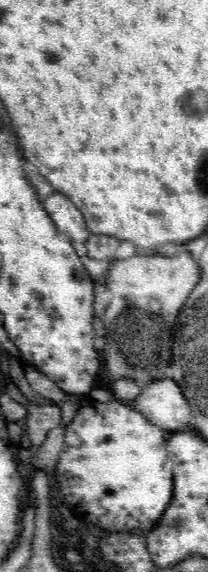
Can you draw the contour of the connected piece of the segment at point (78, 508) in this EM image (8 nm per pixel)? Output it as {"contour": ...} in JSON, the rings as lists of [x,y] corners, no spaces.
{"contour":[[[85,401],[66,427],[64,444],[54,471],[61,493],[69,507],[85,523],[93,523],[105,532],[145,534],[147,537],[168,508],[173,493],[173,462],[168,456],[163,428],[151,423],[131,404]]]}

